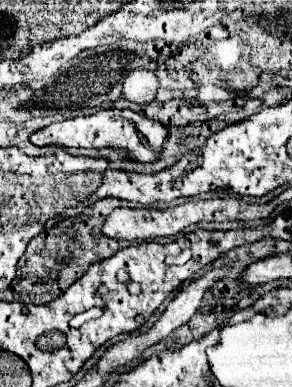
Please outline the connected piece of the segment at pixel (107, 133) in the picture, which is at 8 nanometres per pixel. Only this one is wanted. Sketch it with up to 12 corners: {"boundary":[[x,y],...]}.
{"boundary":[[100,110],[50,124],[34,146],[118,146],[154,162],[166,138],[159,120]]}

